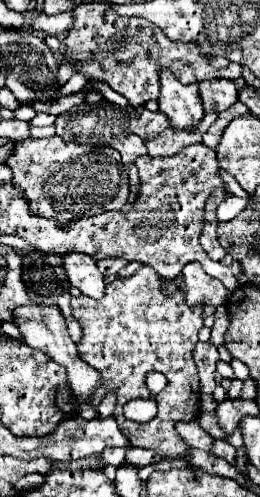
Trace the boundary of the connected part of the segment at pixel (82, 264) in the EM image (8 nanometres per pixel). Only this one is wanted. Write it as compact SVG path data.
M68 252L62 260L68 280L74 288L78 288L84 296L102 298L104 296L104 274L98 270L92 256L80 252Z

